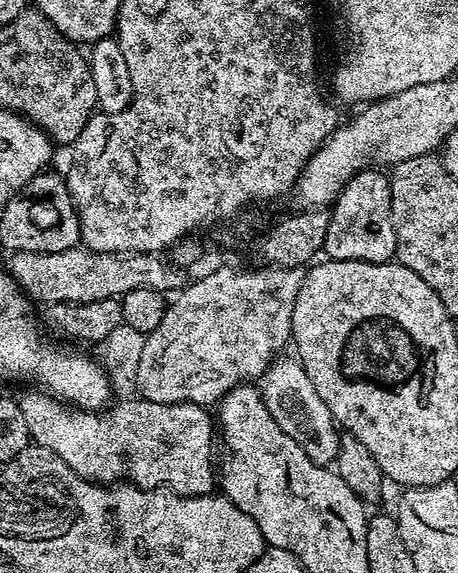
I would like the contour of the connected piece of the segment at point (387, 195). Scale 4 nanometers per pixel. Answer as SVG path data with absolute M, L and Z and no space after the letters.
M370 166L364 172L355 173L346 182L331 205L323 252L331 260L372 264L388 264L396 257L397 235L391 214L391 186L384 171Z

